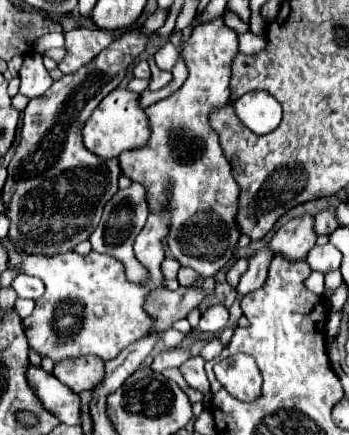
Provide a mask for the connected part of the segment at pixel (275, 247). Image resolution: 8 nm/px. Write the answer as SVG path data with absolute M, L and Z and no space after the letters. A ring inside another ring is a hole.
M305 214L283 224L267 246L269 250L273 250L275 256L285 254L285 258L299 262L307 258L309 250L315 246L315 240L317 236L313 232L313 216Z

